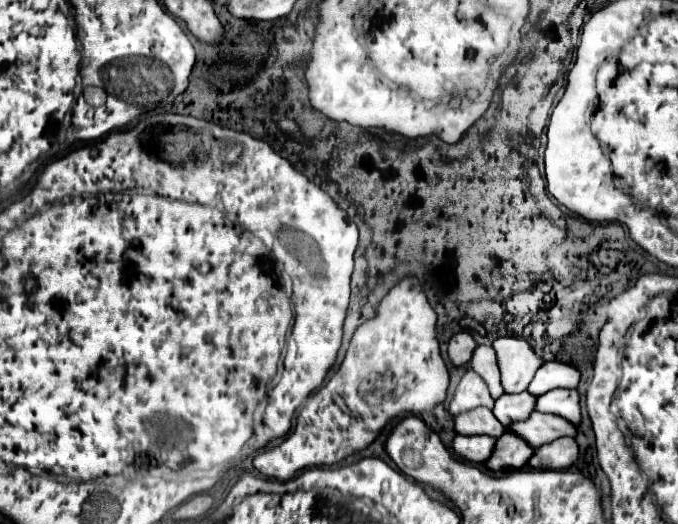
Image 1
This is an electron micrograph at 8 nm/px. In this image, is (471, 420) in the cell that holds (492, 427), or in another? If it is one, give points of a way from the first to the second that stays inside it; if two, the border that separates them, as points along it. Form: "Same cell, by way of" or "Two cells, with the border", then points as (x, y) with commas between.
Same cell, by way of (482, 426)

